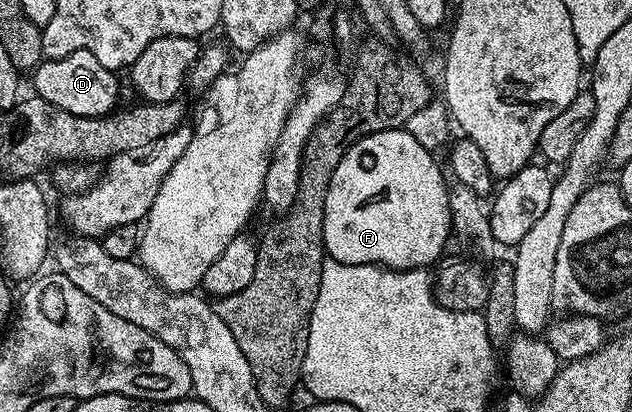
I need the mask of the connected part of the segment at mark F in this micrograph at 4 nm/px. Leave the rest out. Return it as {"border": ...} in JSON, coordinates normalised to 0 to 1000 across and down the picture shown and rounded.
{"border":[[[642,311],[592,323],[571,337],[559,357],[552,357],[540,396],[533,396],[533,415],[527,415],[521,434],[521,464],[514,473],[511,600],[516,621],[525,633],[538,633],[547,643],[603,643],[614,653],[676,653],[682,648],[682,641],[687,646],[696,631],[693,624],[699,619],[701,602],[707,595],[707,575],[710,580],[715,573],[710,473],[707,471],[709,432],[701,430],[693,396],[688,393],[688,381],[690,374],[669,357],[653,328],[644,323]]]}

